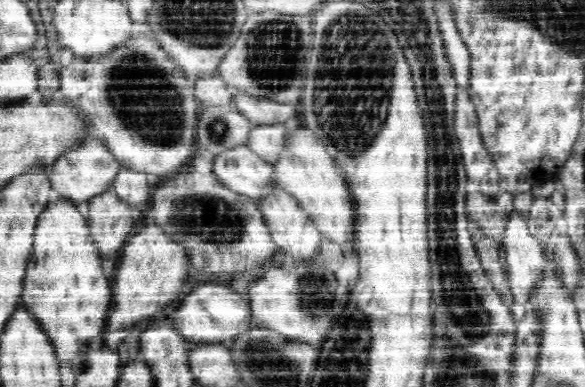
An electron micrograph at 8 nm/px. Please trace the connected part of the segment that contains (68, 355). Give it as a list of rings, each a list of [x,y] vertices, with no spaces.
[[[59,199],[49,204],[39,216],[16,310],[23,308],[31,319],[35,317],[55,349],[57,363],[69,363],[77,371],[75,365],[85,365],[89,341],[103,333],[113,297],[87,220],[72,202],[65,201]]]

